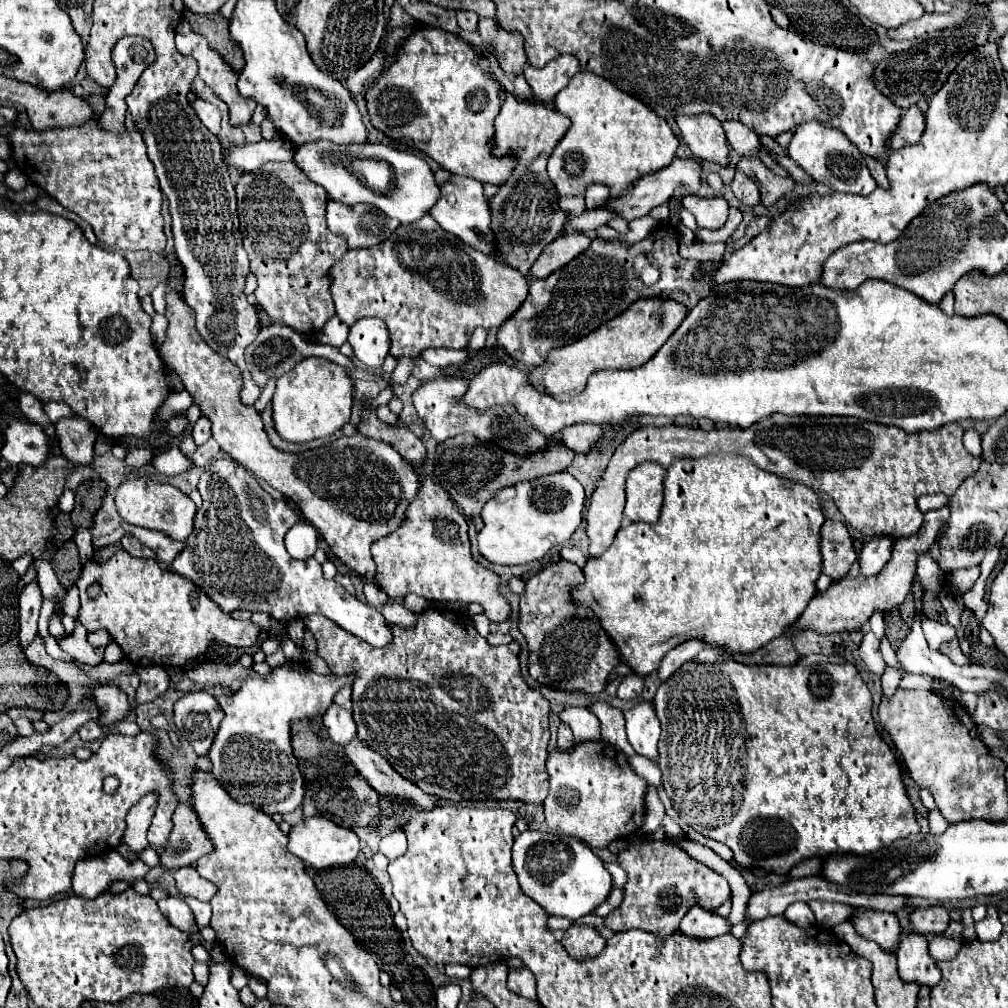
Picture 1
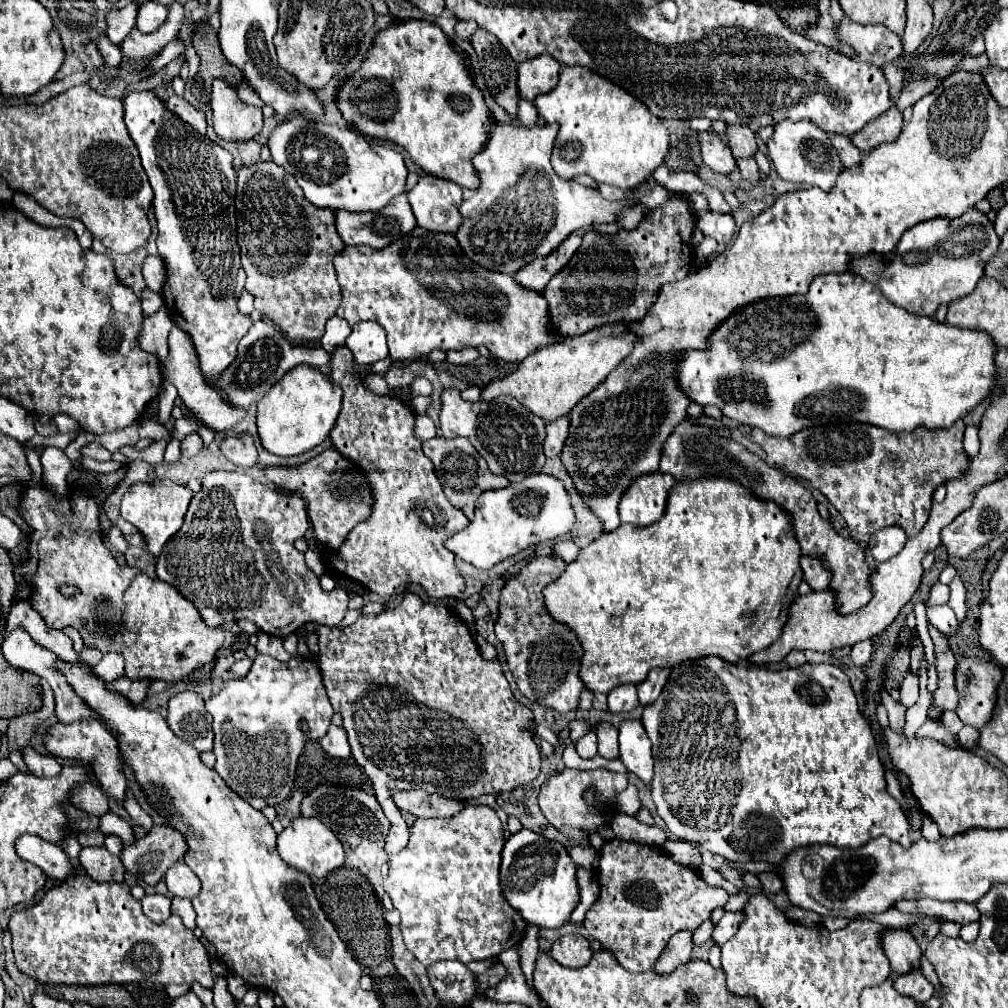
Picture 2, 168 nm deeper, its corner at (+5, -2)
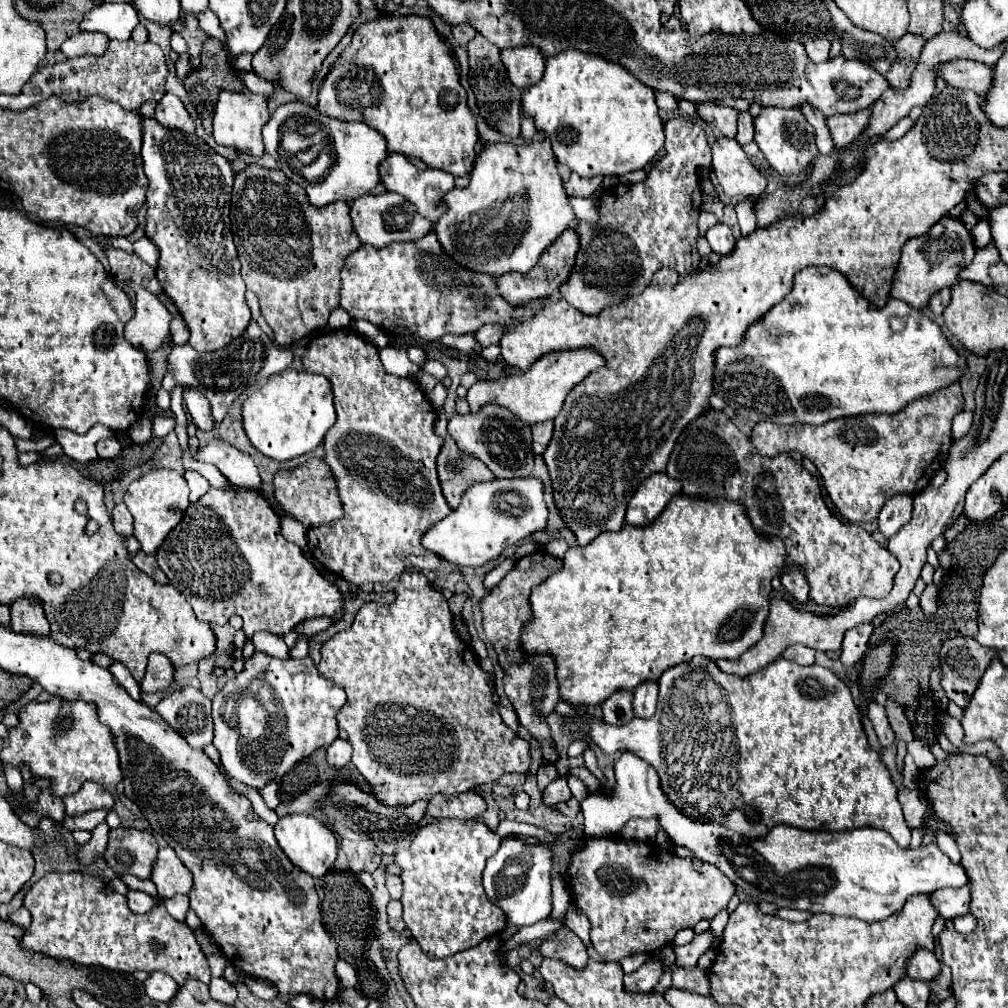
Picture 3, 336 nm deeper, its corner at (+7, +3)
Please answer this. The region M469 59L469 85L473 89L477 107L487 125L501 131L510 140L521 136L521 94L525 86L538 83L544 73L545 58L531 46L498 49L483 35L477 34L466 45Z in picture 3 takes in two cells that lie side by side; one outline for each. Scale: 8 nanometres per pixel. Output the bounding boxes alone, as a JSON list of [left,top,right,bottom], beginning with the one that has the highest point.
[[466,34,522,141],[500,46,545,90]]

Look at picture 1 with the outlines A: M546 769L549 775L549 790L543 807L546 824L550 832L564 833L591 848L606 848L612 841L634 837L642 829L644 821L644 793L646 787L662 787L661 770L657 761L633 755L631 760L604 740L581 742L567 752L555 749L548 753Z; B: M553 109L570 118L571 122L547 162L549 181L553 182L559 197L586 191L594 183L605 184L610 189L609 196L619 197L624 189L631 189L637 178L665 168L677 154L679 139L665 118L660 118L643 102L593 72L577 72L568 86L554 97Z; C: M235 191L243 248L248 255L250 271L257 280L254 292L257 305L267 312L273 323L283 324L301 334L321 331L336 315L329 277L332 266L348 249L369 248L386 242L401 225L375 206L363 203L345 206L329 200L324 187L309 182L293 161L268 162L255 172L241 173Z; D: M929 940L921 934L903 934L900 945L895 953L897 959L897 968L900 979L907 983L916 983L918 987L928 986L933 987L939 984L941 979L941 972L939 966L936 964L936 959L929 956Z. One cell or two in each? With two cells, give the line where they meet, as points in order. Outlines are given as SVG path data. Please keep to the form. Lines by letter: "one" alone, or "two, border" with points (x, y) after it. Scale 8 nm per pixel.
A: two, border (629, 761), (628, 764), (631, 769), (648, 784)
B: one
C: two, border (329, 200), (326, 204), (325, 212), (326, 225), (332, 232), (341, 236), (349, 248)
D: one

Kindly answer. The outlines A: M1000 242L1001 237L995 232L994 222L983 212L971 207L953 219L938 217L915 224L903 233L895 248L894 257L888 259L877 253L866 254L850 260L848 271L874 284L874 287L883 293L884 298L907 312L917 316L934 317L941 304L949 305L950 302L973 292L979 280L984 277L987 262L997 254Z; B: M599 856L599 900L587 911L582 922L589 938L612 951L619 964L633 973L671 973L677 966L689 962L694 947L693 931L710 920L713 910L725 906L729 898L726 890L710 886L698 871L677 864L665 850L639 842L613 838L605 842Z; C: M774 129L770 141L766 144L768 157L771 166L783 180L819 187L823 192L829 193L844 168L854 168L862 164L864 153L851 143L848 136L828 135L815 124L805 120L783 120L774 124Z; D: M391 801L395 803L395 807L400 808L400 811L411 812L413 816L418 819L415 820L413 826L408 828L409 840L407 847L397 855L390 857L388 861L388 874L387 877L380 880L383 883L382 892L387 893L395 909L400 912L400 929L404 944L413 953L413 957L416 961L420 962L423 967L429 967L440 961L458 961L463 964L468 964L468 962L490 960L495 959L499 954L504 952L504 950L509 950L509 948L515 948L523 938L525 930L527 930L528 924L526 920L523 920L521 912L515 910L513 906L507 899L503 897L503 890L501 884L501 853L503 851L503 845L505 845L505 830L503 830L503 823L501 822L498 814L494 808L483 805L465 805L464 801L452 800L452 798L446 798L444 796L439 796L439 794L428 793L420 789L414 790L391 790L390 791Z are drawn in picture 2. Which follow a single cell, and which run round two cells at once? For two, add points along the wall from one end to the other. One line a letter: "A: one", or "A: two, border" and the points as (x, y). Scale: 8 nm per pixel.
A: one
B: two, border (692, 931), (677, 931), (668, 940), (658, 960), (652, 967), (653, 970)
C: two, border (829, 135), (828, 137), (837, 149), (838, 158), (844, 167)
D: two, border (465, 805), (452, 815), (418, 819)

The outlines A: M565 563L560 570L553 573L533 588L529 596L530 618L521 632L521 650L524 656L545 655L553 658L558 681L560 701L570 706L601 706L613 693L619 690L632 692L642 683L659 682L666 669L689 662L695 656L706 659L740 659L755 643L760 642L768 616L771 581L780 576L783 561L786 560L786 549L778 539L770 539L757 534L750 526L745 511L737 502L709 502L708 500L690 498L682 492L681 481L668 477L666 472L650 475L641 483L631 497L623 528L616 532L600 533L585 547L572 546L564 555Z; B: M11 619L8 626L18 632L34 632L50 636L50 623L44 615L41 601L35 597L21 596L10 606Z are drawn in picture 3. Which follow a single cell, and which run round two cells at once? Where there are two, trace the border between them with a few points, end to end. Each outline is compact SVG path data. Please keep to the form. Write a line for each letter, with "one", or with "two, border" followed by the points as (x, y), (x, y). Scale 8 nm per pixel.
A: two, border (682, 492), (676, 494), (670, 500), (653, 522), (645, 526), (625, 524)
B: one

